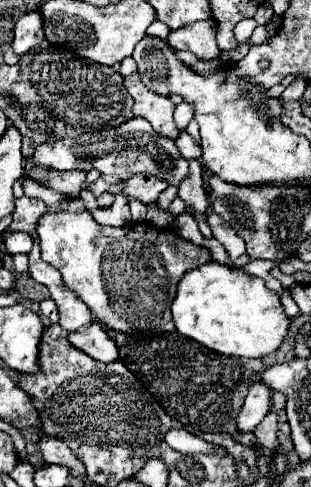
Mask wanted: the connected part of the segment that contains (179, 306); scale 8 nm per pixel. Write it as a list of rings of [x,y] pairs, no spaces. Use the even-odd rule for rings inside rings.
[[[208,261],[182,275],[172,303],[172,317],[180,335],[222,355],[238,357],[264,357],[276,351],[290,327],[278,295],[264,285],[264,279],[218,261]]]

